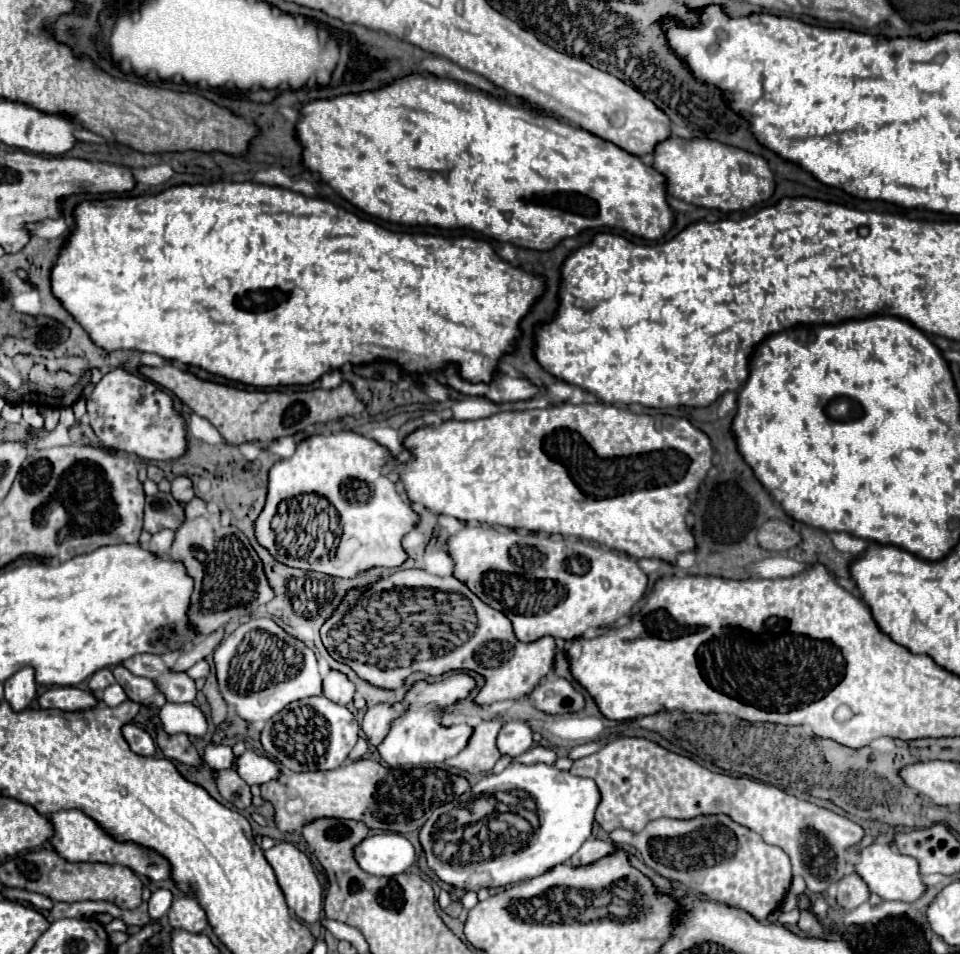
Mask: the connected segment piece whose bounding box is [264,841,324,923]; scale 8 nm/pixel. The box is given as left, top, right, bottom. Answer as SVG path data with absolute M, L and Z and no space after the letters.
M278 843L272 849L264 851L264 857L268 859L268 863L272 865L278 885L286 897L288 907L296 913L298 919L302 919L304 923L314 923L322 917L322 907L324 907L324 895L322 895L322 885L314 873L314 867L310 863L310 859L298 851L292 843Z

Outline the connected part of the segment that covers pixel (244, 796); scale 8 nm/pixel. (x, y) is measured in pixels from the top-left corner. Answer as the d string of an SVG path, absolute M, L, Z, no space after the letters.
M232 769L226 771L216 771L216 785L220 795L230 801L236 809L248 809L252 807L252 793L250 787L244 783L244 779L240 779L240 775Z

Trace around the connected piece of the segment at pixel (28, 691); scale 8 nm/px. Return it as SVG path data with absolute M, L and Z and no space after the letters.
M24 667L4 681L4 697L14 711L24 711L38 697L32 667Z

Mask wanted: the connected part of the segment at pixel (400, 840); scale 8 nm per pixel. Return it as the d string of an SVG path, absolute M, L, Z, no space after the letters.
M380 833L362 839L354 847L354 859L370 875L392 877L414 863L414 847L398 833Z

